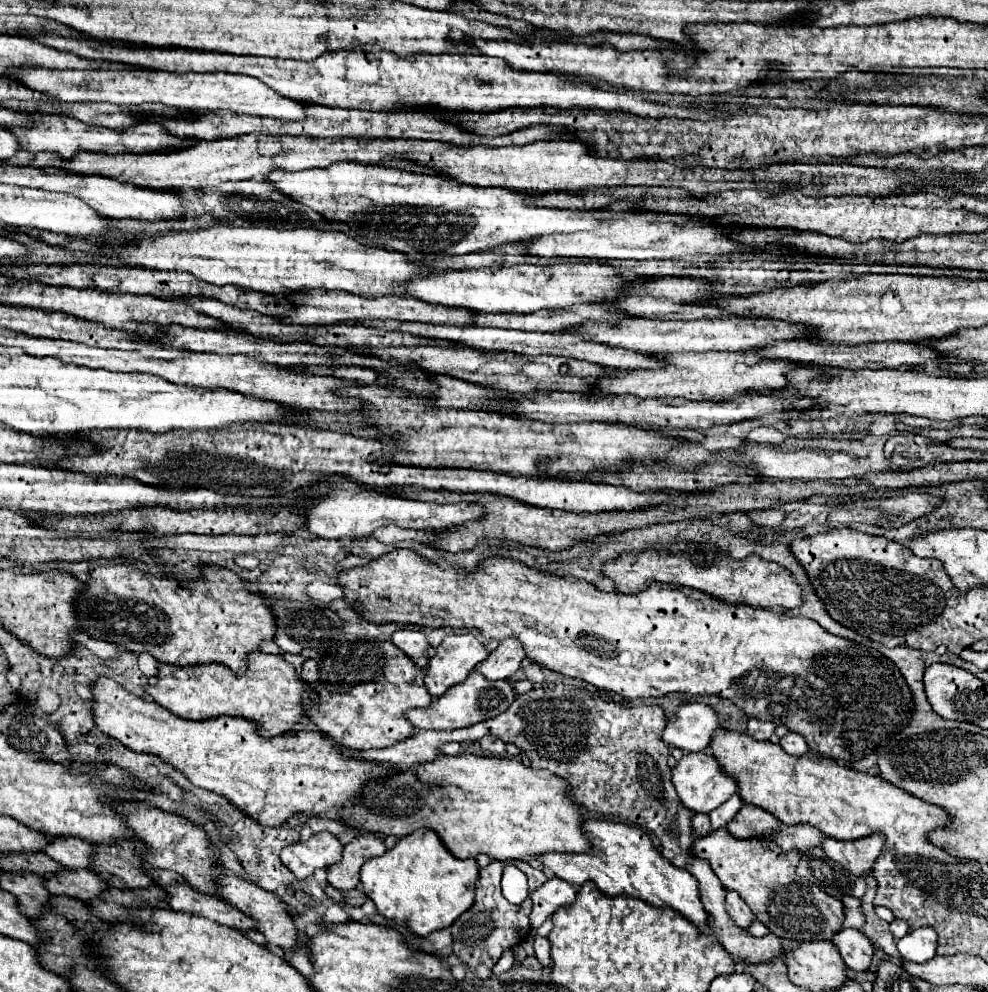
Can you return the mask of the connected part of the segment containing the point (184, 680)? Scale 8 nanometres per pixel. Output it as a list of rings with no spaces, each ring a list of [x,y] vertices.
[[[255,652],[247,660],[247,670],[243,674],[233,674],[227,666],[221,664],[209,664],[209,666],[191,666],[191,668],[179,668],[179,666],[169,666],[169,664],[159,664],[157,672],[157,682],[155,684],[145,684],[145,692],[161,706],[171,710],[173,714],[187,718],[187,720],[205,720],[213,716],[239,716],[245,720],[251,720],[257,724],[257,732],[265,738],[289,732],[295,728],[295,724],[303,718],[303,706],[301,706],[301,696],[303,692],[309,692],[311,698],[315,698],[313,690],[301,682],[297,670],[285,662],[283,656],[273,656],[273,654],[261,654]]]

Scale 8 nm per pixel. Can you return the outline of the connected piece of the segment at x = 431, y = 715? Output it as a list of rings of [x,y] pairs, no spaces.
[[[471,672],[465,682],[453,686],[447,690],[447,694],[443,694],[441,698],[435,698],[427,708],[411,708],[405,712],[405,718],[415,726],[415,728],[421,728],[421,730],[457,730],[457,728],[467,728],[467,726],[473,726],[485,718],[493,718],[501,712],[505,712],[507,706],[511,706],[511,702],[515,700],[515,694],[513,694],[513,688],[507,680],[497,680],[491,682],[477,674],[477,672]]]

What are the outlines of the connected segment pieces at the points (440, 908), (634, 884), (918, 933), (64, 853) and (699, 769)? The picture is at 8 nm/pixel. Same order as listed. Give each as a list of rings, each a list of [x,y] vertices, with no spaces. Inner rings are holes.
[[[421,828],[421,830],[411,832],[409,836],[403,836],[385,854],[367,860],[365,866],[361,866],[359,880],[363,884],[363,892],[375,902],[379,914],[383,914],[385,918],[391,918],[391,920],[405,922],[405,926],[415,936],[427,938],[435,930],[449,928],[465,910],[469,910],[473,906],[473,892],[475,892],[477,874],[479,874],[479,866],[473,858],[459,860],[459,858],[451,856],[435,832]]]
[[[587,818],[583,820],[581,830],[591,844],[591,850],[587,854],[549,852],[539,854],[535,860],[569,884],[581,886],[591,878],[607,896],[627,894],[653,906],[671,906],[687,920],[691,920],[703,934],[711,934],[707,926],[707,914],[697,898],[697,882],[693,882],[693,876],[687,870],[675,868],[669,860],[665,860],[643,830],[605,818]]]
[[[917,928],[917,930],[909,930],[899,942],[897,942],[897,950],[901,954],[903,960],[909,962],[927,962],[935,956],[937,950],[937,934],[935,930],[925,928]]]
[[[51,836],[47,840],[49,844],[43,848],[43,854],[55,862],[61,862],[63,866],[89,868],[89,854],[93,850],[93,844],[75,836]]]
[[[689,752],[685,754],[677,766],[671,770],[671,780],[673,786],[677,790],[677,796],[681,798],[683,806],[689,808],[691,812],[705,812],[709,814],[711,810],[719,808],[723,802],[727,802],[735,792],[737,792],[737,782],[733,782],[733,778],[725,776],[723,770],[719,768],[717,760],[707,754],[707,752]]]

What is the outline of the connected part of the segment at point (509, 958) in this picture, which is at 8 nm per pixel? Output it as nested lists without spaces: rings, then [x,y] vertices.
[[[505,950],[505,952],[503,952],[503,956],[499,958],[499,962],[495,964],[493,974],[495,974],[495,976],[499,976],[499,974],[503,974],[505,970],[509,970],[513,964],[515,964],[515,960],[513,960],[513,952],[511,952],[511,950]]]

